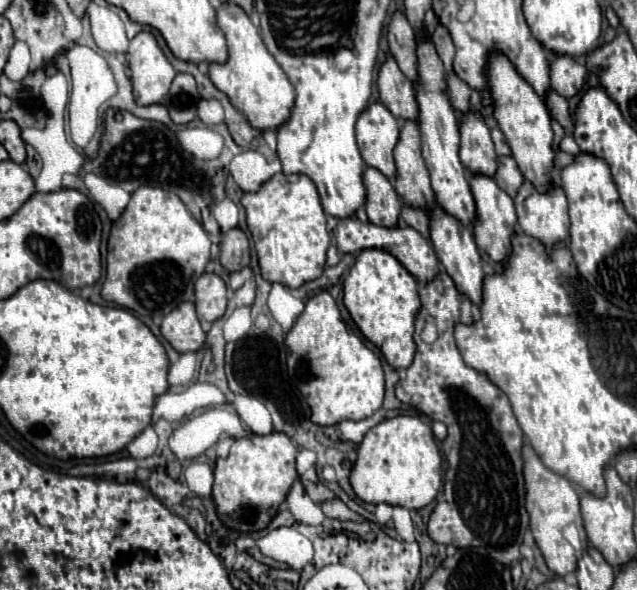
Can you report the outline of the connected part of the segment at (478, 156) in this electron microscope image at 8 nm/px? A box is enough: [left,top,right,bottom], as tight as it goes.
[459,112,497,176]

